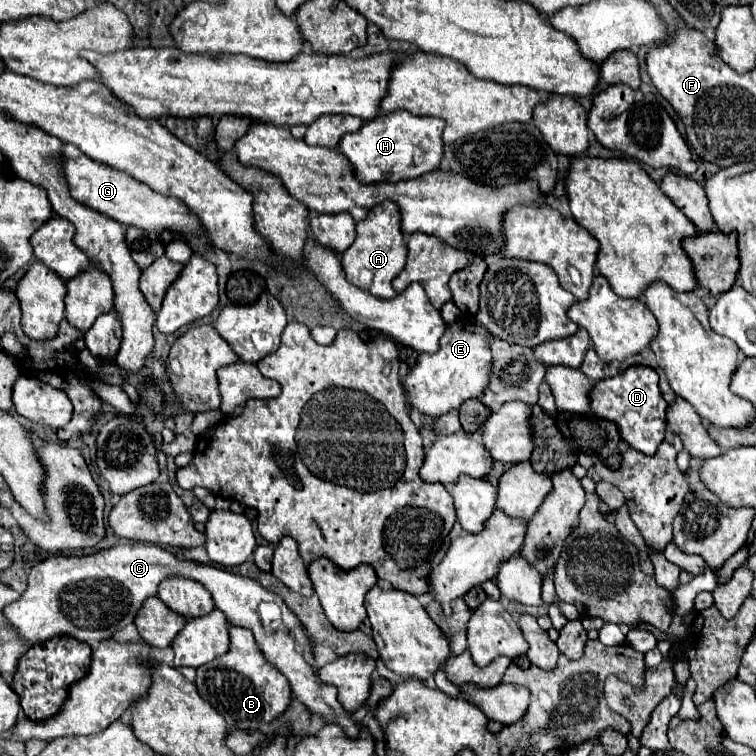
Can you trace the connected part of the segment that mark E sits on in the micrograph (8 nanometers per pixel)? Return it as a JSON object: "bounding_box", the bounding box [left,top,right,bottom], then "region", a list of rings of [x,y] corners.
{"bounding_box":[402,318,490,418],"region":[[[462,318],[446,328],[440,338],[440,348],[434,354],[420,354],[414,368],[402,378],[402,386],[410,408],[418,408],[424,416],[438,418],[452,408],[460,408],[464,400],[478,398],[488,386],[490,374],[490,348],[488,330],[474,318]]]}

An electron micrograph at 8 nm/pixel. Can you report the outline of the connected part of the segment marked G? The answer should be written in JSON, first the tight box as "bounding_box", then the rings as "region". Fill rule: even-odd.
{"bounding_box":[62,144,202,234],"region":[[[64,144],[62,146],[62,172],[68,180],[70,194],[74,200],[80,204],[94,208],[96,212],[128,226],[136,226],[142,230],[150,232],[162,232],[162,230],[176,230],[176,232],[192,232],[192,234],[202,234],[200,222],[196,216],[192,216],[186,206],[170,196],[160,196],[152,192],[148,186],[142,182],[134,180],[126,172],[114,170],[110,166],[104,166],[100,162],[90,160],[84,156],[76,146]]]}

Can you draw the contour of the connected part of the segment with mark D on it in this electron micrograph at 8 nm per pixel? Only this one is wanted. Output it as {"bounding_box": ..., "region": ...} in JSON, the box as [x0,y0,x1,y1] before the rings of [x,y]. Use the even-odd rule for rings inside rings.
{"bounding_box":[590,366,666,456],"region":[[[630,366],[618,376],[608,380],[598,380],[590,392],[590,408],[596,416],[614,422],[620,436],[634,450],[652,456],[658,444],[664,440],[666,432],[666,400],[658,388],[658,374],[648,366]]]}

